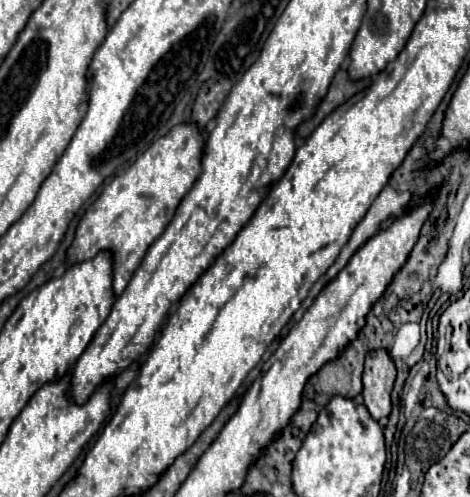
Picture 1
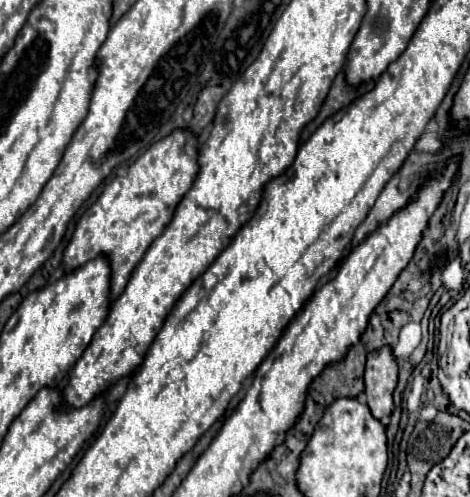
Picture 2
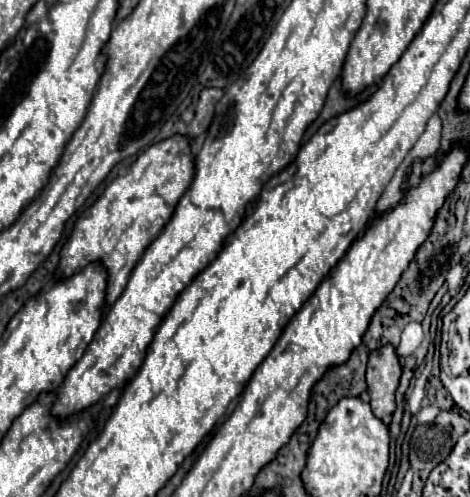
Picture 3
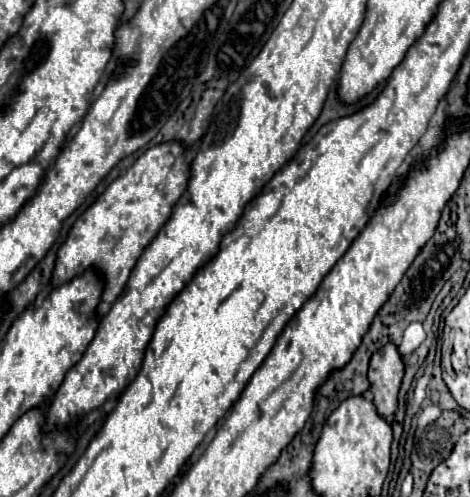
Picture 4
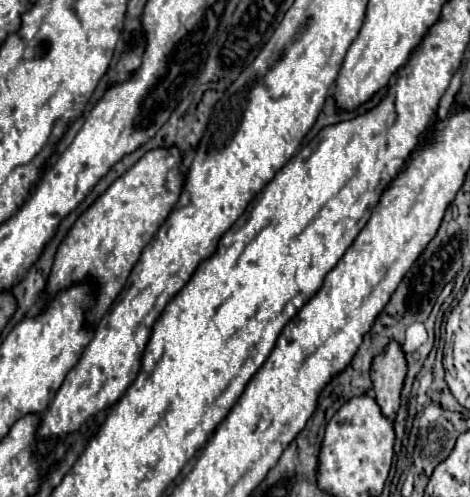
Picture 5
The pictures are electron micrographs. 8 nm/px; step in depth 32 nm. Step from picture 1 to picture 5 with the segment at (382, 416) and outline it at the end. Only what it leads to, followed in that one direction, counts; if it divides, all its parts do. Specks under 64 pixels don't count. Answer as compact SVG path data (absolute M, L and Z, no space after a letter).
M390 342L382 354L374 358L372 382L376 390L376 402L388 420L394 420L400 408L400 392L408 372L406 354L398 342Z

